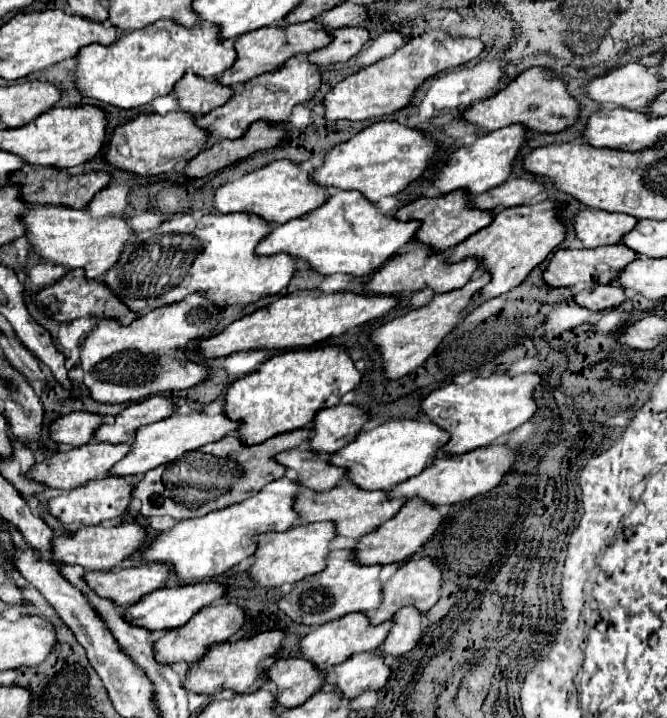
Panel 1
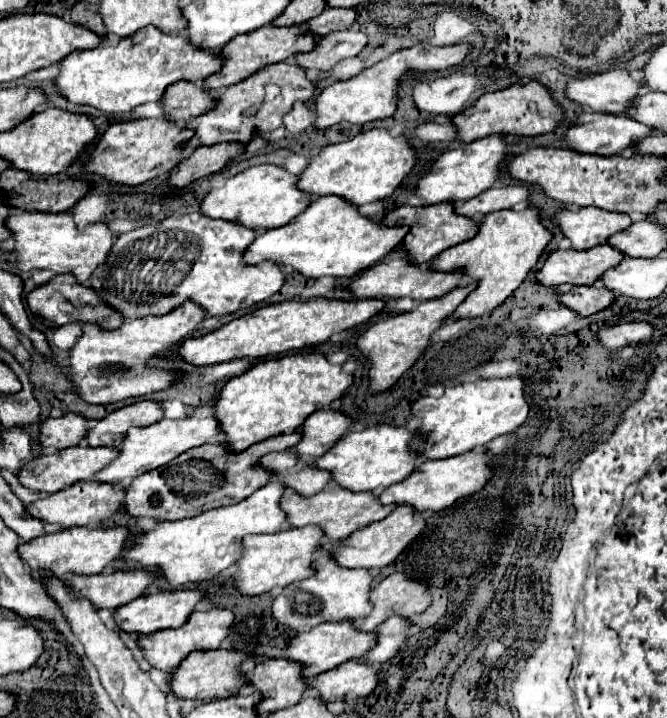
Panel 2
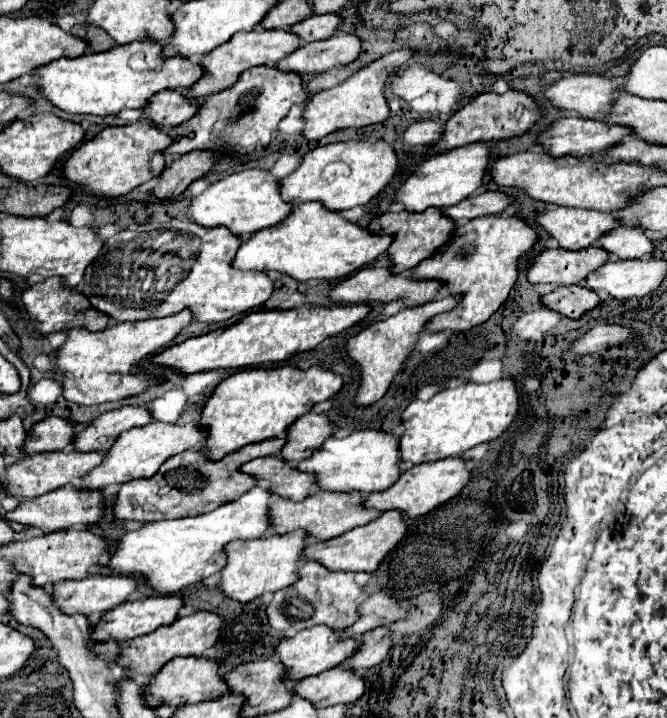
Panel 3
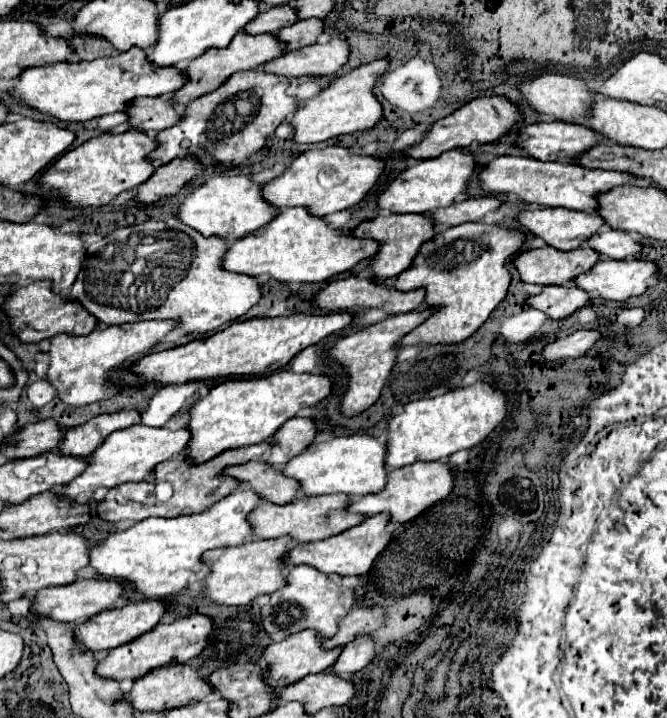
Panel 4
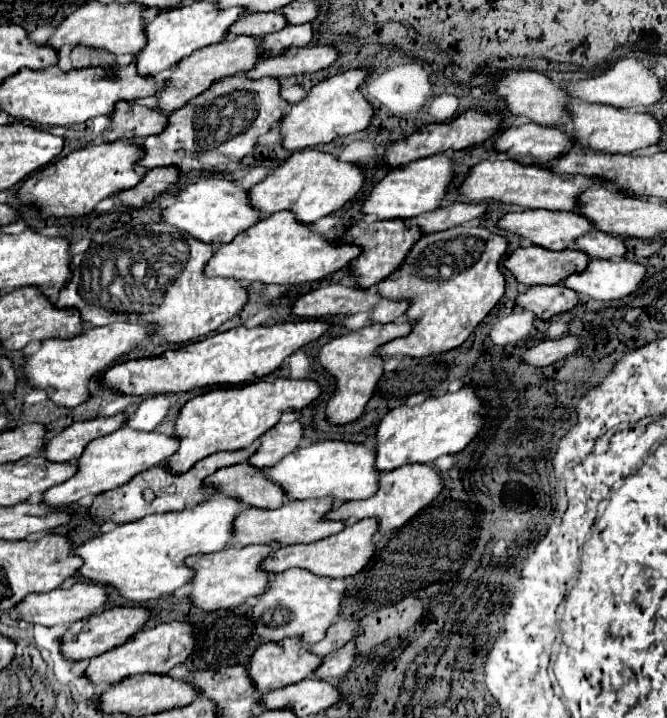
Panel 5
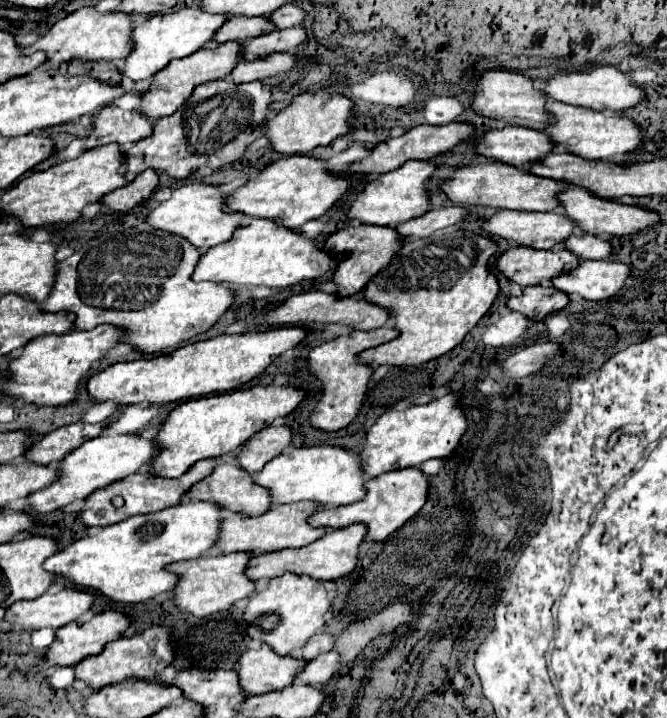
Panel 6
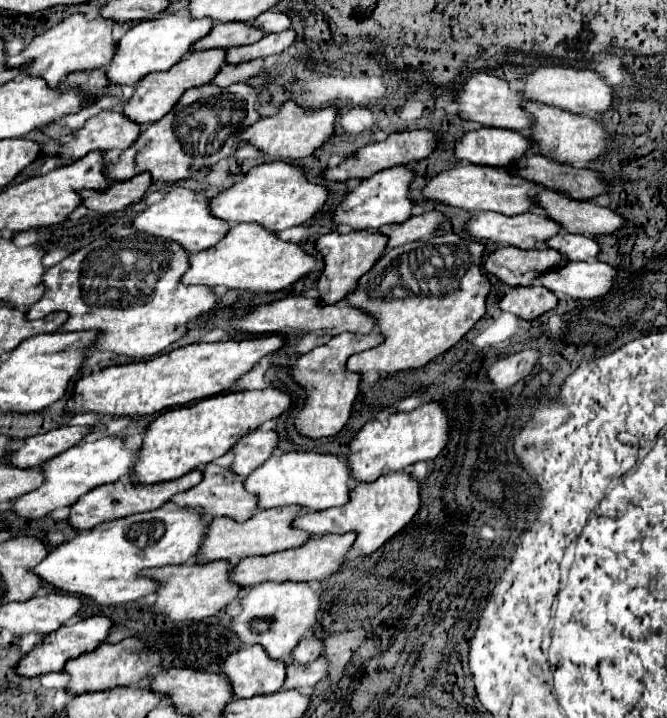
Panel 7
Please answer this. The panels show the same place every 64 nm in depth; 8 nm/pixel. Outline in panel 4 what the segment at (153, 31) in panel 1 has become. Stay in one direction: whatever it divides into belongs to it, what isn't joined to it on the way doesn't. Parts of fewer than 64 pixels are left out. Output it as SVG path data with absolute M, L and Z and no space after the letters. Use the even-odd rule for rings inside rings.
M130 48L128 52L118 52L118 56L106 56L104 60L84 60L76 64L58 62L40 68L26 68L20 78L22 82L12 88L16 98L58 120L80 122L126 110L130 102L140 96L170 96L188 80L184 68L156 68L156 64L148 64L148 54L140 48Z

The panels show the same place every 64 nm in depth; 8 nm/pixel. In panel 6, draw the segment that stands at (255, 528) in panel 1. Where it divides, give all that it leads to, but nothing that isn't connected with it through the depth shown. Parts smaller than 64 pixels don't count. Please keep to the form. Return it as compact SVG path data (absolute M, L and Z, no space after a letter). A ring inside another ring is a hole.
M186 500L160 512L132 516L124 522L106 526L94 536L80 538L48 558L44 568L68 578L78 588L100 592L114 602L146 602L176 588L176 576L168 572L168 564L198 558L216 546L224 512L226 508L220 508L220 504L212 508L212 504Z

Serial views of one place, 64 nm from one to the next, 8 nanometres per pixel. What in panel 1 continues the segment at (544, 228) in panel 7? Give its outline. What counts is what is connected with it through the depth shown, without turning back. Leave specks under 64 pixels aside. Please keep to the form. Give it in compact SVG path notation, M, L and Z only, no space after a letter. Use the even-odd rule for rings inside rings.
M582 210L576 218L576 236L586 248L600 248L610 244L620 244L624 232L632 232L638 218L628 214L612 214L604 210Z

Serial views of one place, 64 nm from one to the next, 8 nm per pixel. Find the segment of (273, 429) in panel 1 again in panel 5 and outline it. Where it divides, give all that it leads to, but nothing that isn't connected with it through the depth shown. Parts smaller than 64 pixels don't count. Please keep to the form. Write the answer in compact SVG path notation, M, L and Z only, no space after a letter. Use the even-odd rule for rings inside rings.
M276 378L272 382L258 380L252 384L238 384L232 388L212 388L188 400L176 422L176 436L180 438L178 452L170 458L172 472L186 472L198 460L204 460L220 450L250 448L264 432L274 428L284 412L298 412L310 406L322 394L316 380Z

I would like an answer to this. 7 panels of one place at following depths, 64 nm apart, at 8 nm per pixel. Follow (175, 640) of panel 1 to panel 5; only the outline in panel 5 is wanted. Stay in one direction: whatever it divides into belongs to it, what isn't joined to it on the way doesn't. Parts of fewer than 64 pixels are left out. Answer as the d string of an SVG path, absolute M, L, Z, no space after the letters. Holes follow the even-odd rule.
M166 622L154 628L142 630L134 634L126 644L116 646L96 658L92 658L86 666L86 678L92 684L116 684L128 676L144 674L144 672L168 672L170 668L182 664L196 646L196 624L190 622Z

